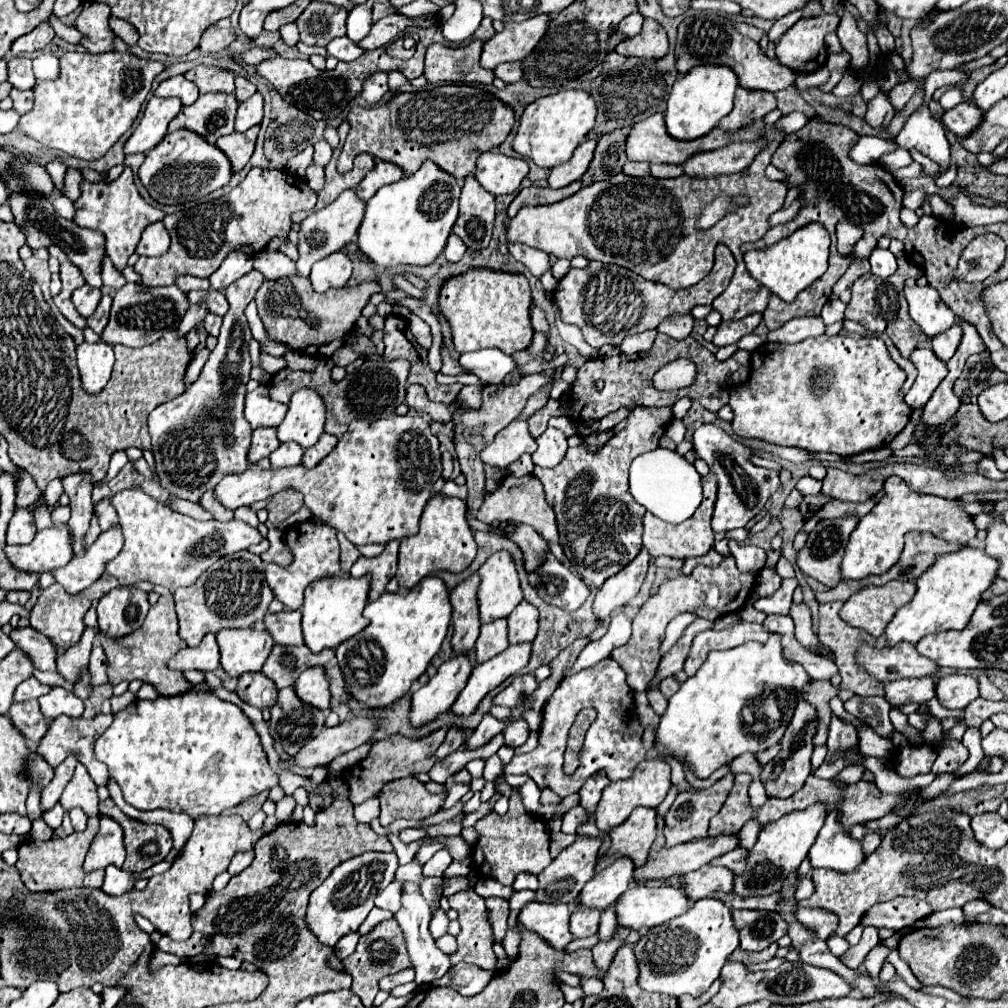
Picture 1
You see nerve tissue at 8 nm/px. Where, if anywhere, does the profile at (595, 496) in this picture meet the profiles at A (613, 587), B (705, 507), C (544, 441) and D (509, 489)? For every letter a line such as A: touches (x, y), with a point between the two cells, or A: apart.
A: touches (623, 568)
B: touches (642, 529)
C: touches (555, 465)
D: touches (548, 504)

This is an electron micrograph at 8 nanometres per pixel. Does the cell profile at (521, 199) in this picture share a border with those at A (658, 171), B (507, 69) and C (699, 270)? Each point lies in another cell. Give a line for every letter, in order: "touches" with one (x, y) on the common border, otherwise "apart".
A: apart
B: apart
C: touches (545, 204)

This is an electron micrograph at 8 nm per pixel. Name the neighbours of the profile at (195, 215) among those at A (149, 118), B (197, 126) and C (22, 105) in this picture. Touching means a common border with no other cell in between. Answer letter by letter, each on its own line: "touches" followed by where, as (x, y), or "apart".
A: apart
B: apart
C: apart

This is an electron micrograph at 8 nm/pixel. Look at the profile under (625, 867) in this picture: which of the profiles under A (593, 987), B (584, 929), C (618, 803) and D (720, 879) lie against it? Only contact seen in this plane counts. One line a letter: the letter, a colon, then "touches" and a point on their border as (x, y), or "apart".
A: apart
B: touches (586, 909)
C: apart
D: apart

